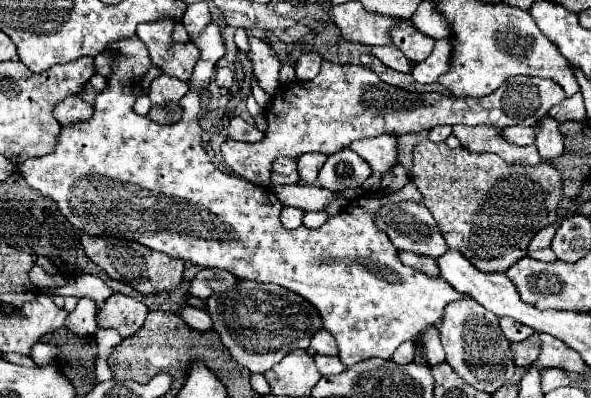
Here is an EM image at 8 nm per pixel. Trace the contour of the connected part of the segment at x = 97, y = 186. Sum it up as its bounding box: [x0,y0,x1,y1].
[19,21,461,367]

